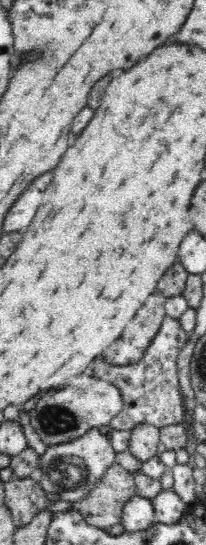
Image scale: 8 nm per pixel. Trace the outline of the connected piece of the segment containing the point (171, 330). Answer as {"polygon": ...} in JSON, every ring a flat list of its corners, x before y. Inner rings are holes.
{"polygon":[[166,316,158,331,145,349,143,357,137,363,113,365,99,354,94,359,93,376,115,384,123,398,123,410,108,425,113,430,131,432,137,425,150,424,161,429,171,425,180,425,186,419,179,378,177,378,177,357,187,343,188,334,178,320]]}

